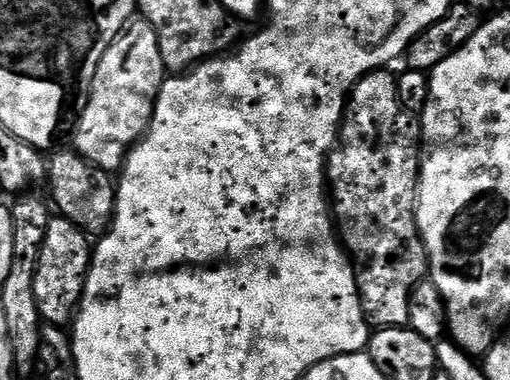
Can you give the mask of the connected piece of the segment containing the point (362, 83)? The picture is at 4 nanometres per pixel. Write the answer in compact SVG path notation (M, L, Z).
M385 68L364 75L350 90L346 116L338 131L338 141L326 159L328 200L336 232L354 263L362 309L371 326L400 329L409 326L408 303L412 291L427 280L426 248L414 218L418 206L418 167L422 126L419 118L408 112L398 98L398 79Z

